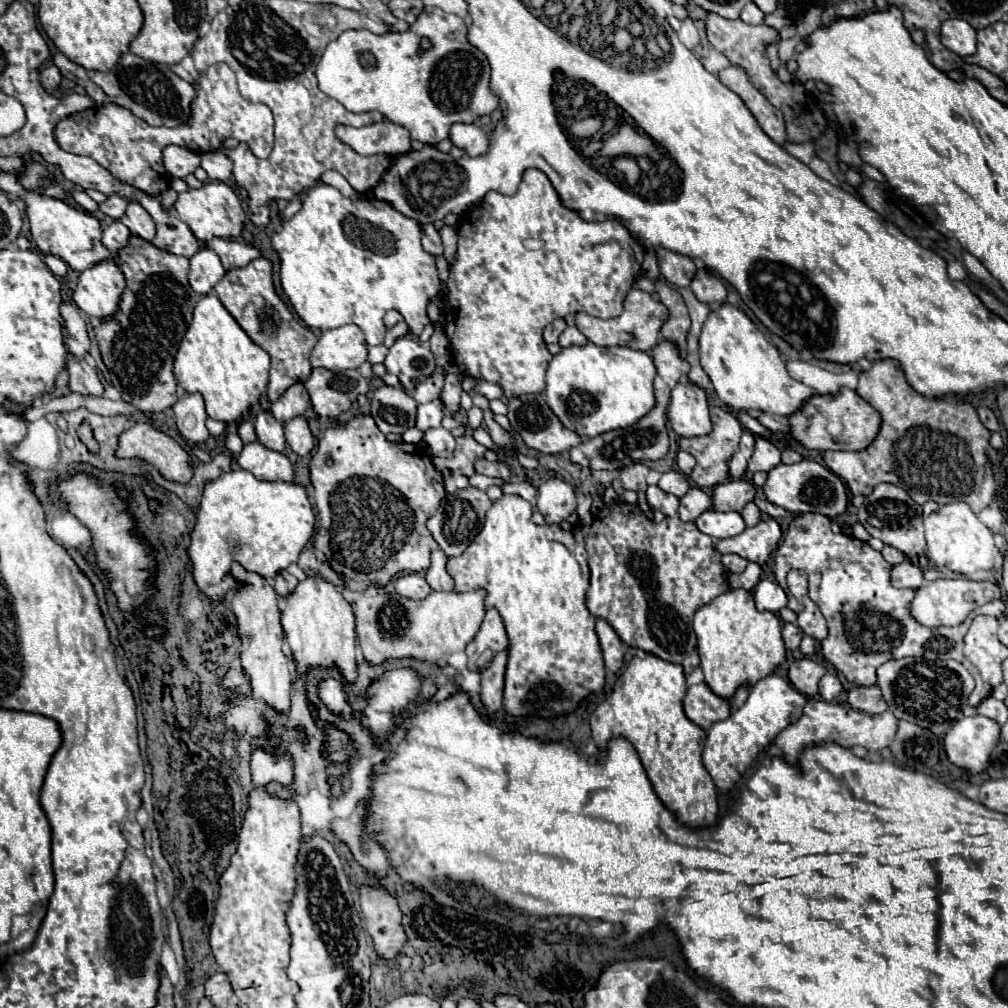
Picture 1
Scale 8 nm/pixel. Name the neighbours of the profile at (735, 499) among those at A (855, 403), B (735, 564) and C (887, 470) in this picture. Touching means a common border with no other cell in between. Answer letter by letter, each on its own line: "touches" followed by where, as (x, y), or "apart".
A: apart
B: apart
C: apart

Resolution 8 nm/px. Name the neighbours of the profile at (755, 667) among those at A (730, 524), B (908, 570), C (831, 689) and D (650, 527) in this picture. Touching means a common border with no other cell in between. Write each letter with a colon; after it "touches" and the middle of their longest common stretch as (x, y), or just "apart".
A: apart
B: apart
C: apart
D: touches (692, 624)

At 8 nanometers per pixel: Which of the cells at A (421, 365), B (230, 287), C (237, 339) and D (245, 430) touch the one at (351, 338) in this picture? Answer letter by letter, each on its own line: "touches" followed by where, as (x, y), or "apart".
A: apart
B: touches (312, 350)
C: apart
D: apart

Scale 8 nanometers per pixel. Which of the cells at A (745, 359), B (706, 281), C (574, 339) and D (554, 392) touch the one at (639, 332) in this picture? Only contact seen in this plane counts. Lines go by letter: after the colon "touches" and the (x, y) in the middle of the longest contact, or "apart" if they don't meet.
A: apart
B: apart
C: touches (582, 332)
D: touches (618, 345)

